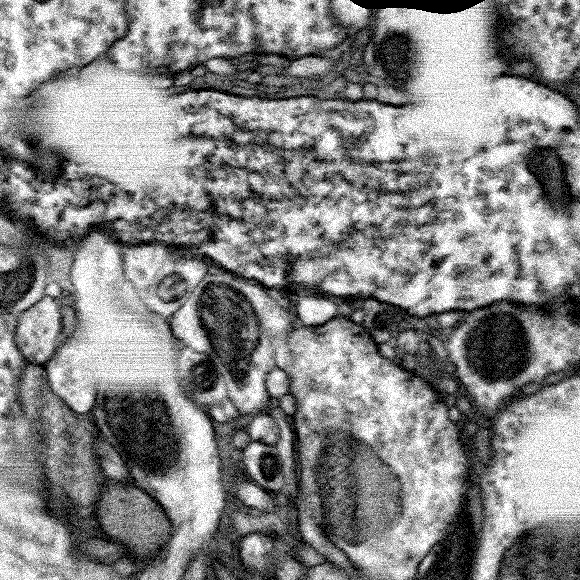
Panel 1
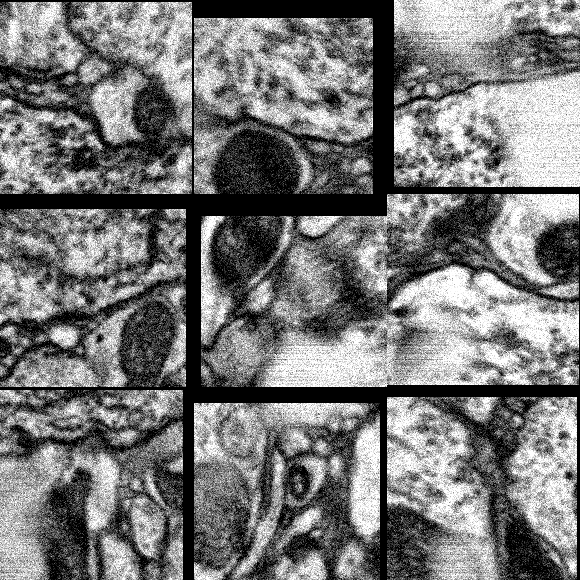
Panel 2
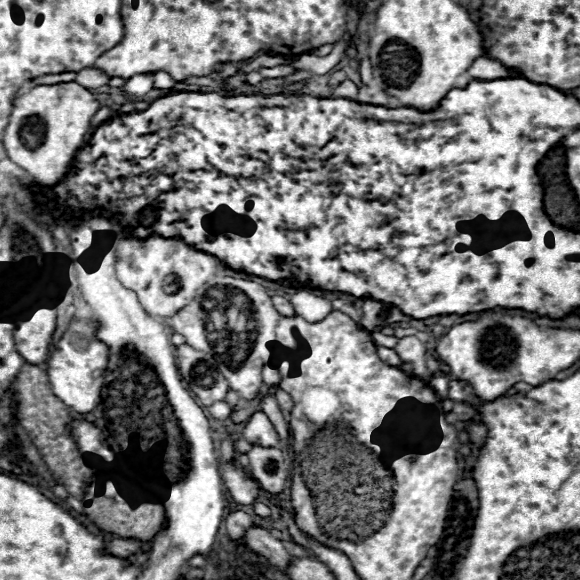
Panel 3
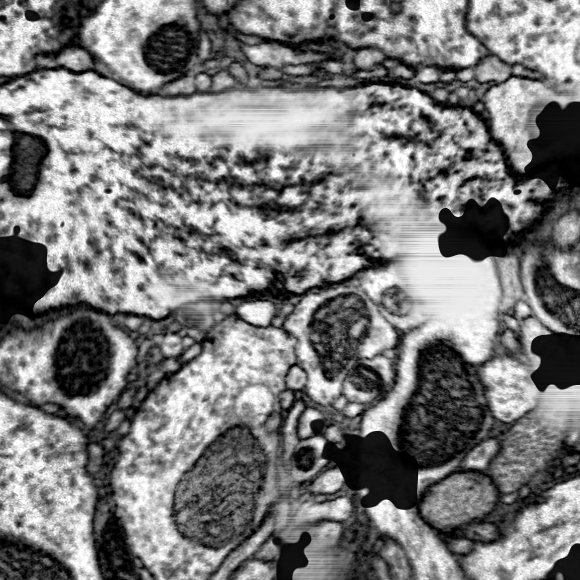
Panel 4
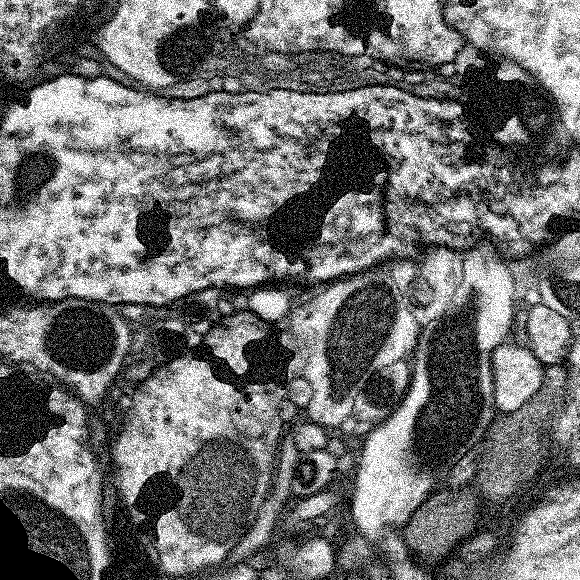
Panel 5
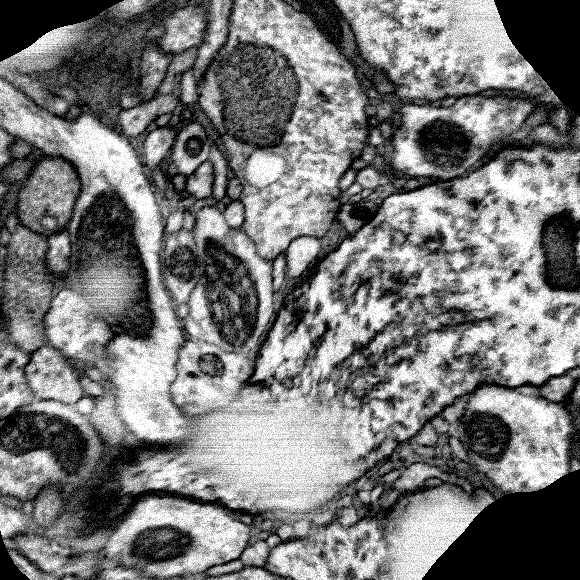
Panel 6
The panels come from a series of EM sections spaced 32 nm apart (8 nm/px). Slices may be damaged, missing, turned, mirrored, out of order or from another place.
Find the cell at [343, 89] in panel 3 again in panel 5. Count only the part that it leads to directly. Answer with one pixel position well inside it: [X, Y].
[232, 85]

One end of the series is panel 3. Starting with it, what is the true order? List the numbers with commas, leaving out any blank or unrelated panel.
3, 6, 4, 1, 5, 2

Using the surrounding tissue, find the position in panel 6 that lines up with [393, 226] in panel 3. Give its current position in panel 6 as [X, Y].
[400, 287]

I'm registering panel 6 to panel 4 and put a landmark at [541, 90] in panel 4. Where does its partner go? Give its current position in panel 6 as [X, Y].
[203, 562]

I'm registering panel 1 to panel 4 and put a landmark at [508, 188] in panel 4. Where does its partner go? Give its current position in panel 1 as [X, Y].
[60, 188]

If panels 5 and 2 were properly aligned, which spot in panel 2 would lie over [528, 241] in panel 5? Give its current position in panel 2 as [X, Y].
[136, 429]

